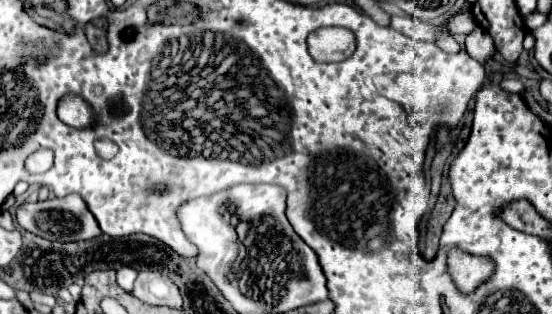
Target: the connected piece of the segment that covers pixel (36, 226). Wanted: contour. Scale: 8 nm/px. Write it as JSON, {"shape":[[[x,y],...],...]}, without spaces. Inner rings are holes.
{"shape":[[[70,194],[64,198],[50,198],[46,202],[24,202],[16,210],[16,220],[24,230],[44,236],[46,240],[56,240],[56,242],[90,240],[90,238],[96,238],[102,234],[96,218],[92,216],[92,212],[88,212],[88,206],[76,194]]]}

